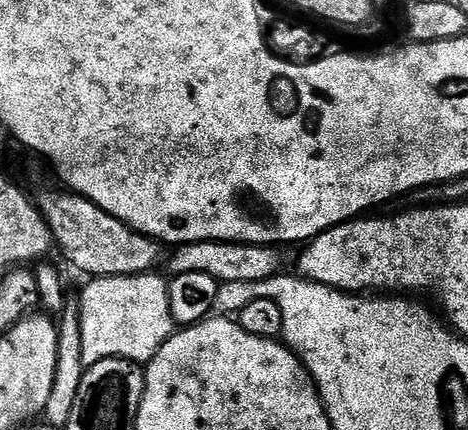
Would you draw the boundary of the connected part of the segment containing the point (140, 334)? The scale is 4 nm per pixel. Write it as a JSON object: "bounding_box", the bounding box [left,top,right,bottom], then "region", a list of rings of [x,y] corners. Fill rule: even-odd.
{"bounding_box":[79,272,175,368],"region":[[[157,272],[147,274],[130,274],[124,278],[98,278],[94,277],[79,293],[79,301],[81,304],[81,331],[83,332],[83,364],[86,368],[93,366],[99,360],[104,358],[125,358],[128,362],[136,362],[138,364],[148,364],[155,355],[157,349],[172,336],[175,332],[175,323],[171,316],[171,306],[169,304],[169,282],[161,279]]]}

